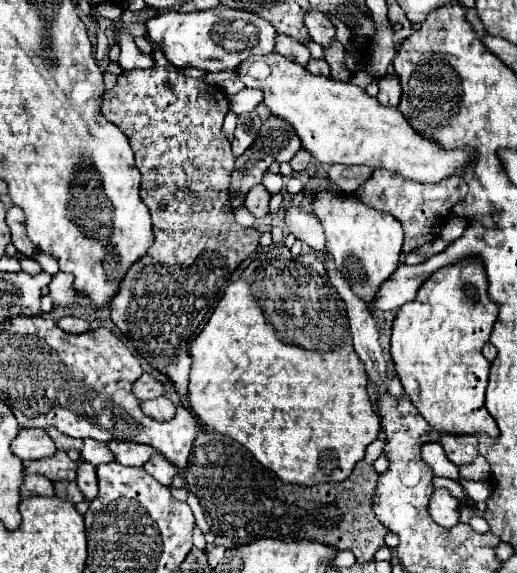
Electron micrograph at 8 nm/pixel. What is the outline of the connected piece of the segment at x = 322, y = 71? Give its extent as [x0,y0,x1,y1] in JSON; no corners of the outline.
[305,60,329,76]

